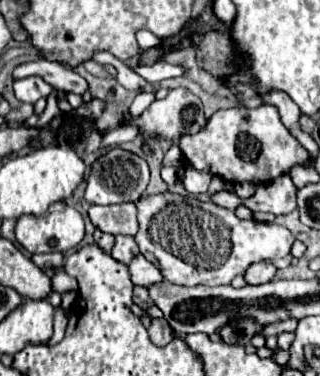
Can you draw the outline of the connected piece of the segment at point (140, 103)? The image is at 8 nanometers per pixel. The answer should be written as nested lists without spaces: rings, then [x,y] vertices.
[[[143,91],[139,93],[133,100],[129,112],[133,119],[138,118],[142,112],[144,112],[149,105],[155,100],[155,94],[151,92]]]

